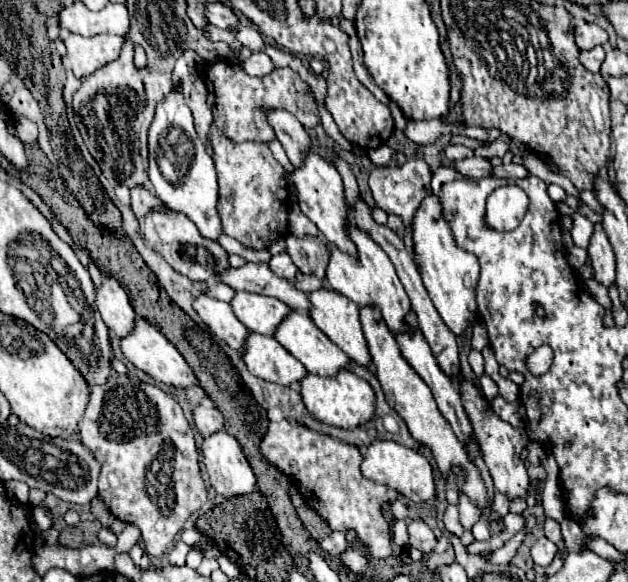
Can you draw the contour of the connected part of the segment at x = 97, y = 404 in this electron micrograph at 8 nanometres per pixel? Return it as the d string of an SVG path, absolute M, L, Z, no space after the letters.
M111 373L103 385L91 387L91 399L79 423L79 435L83 445L91 449L95 459L101 463L99 497L117 519L139 527L143 549L149 557L161 557L173 535L183 529L187 517L207 501L195 439L193 433L189 433L189 423L183 417L179 403L171 397L171 393L153 383L139 381L131 375Z

